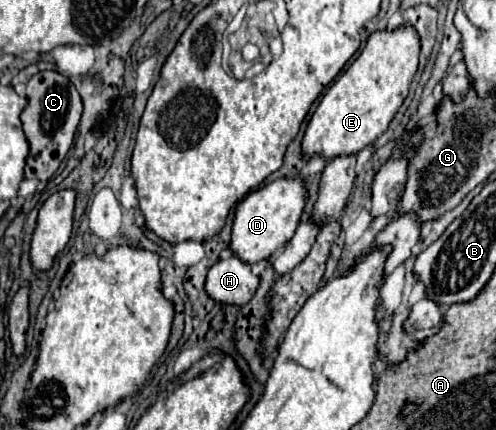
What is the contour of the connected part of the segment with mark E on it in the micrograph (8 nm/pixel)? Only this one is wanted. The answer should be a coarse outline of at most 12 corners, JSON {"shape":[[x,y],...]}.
{"shape":[[409,24],[373,32],[321,98],[303,154],[357,154],[417,72]]}

